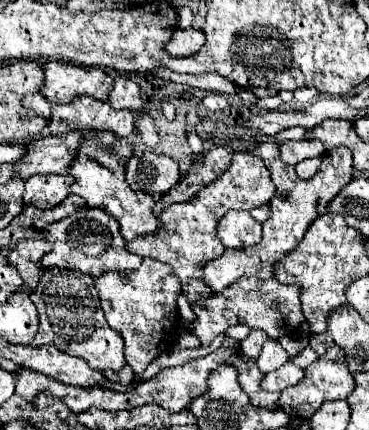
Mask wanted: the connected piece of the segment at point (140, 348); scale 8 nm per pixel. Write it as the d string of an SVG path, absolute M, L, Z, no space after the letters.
M143 258L135 272L121 273L109 271L95 280L95 288L101 298L101 308L113 330L117 330L125 340L125 360L133 372L141 374L151 360L167 352L175 340L175 324L179 320L177 294L181 283L171 267L158 260Z

